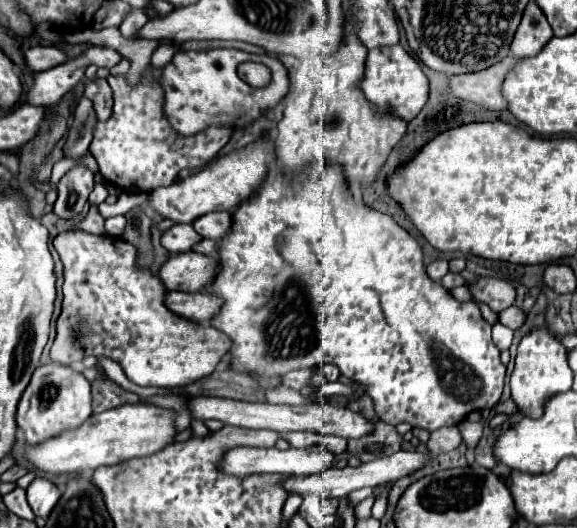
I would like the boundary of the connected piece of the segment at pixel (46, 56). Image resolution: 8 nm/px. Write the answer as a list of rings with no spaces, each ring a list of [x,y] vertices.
[[[38,45],[38,47],[30,47],[24,51],[24,61],[30,71],[38,73],[38,71],[46,71],[46,69],[52,69],[52,67],[64,63],[66,55],[58,47]]]

